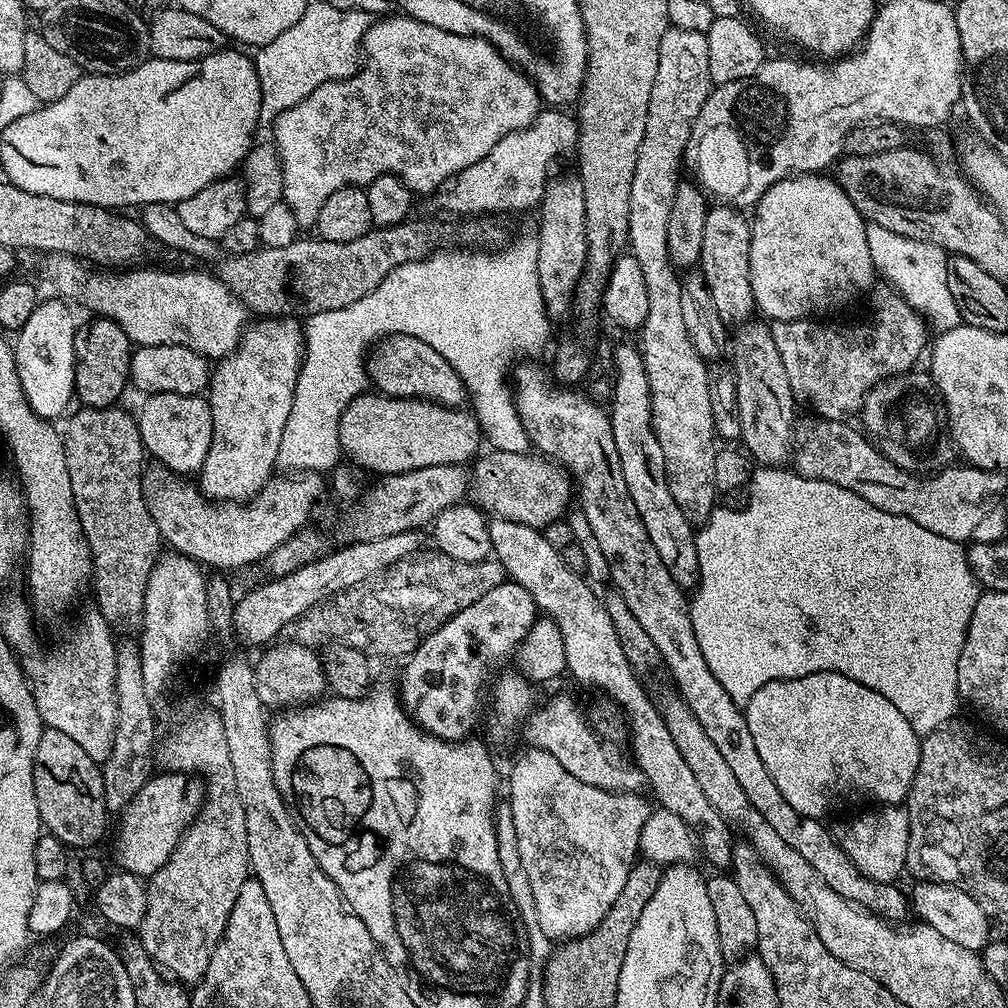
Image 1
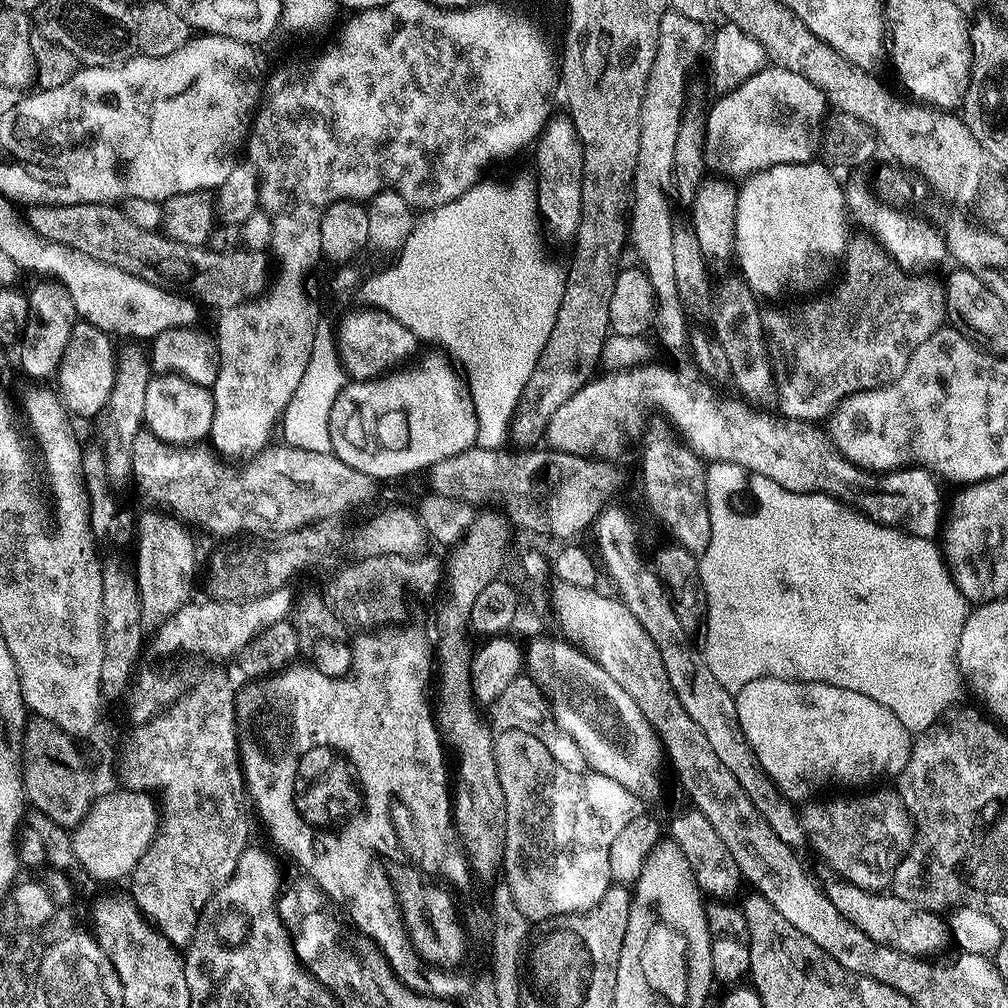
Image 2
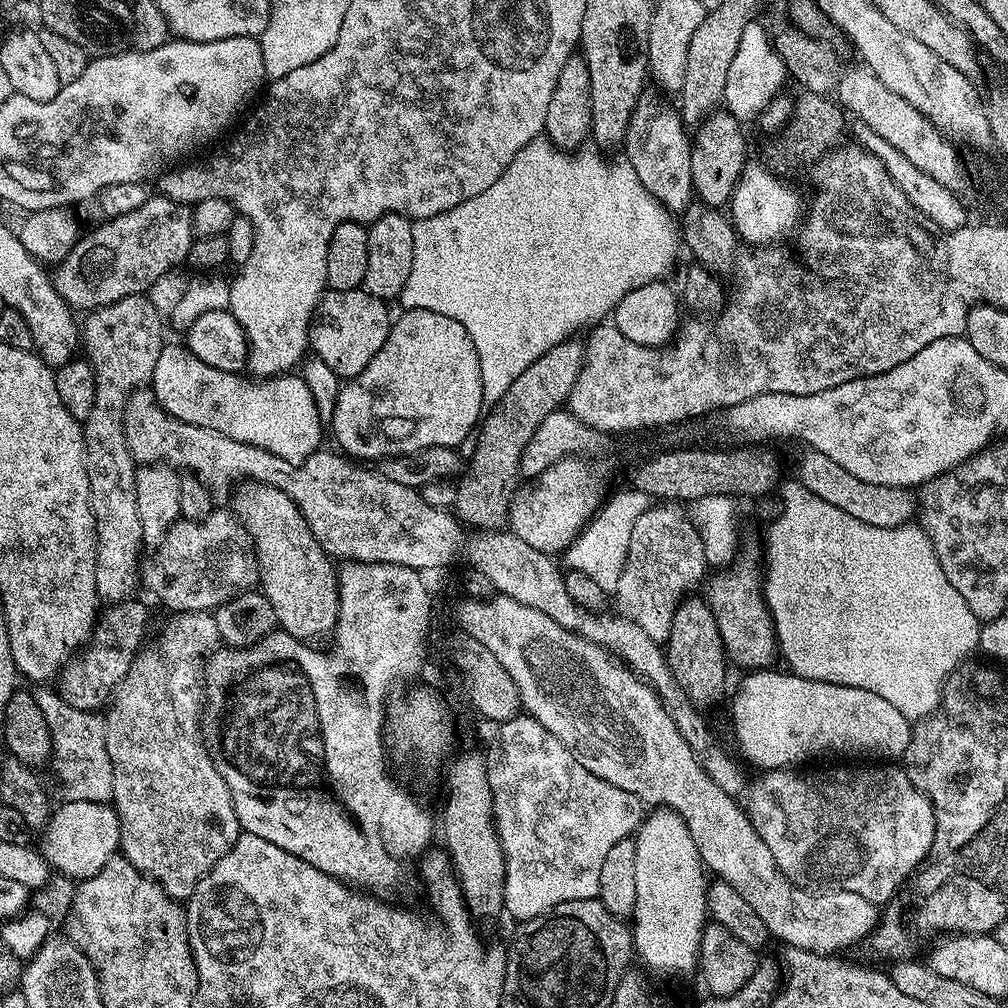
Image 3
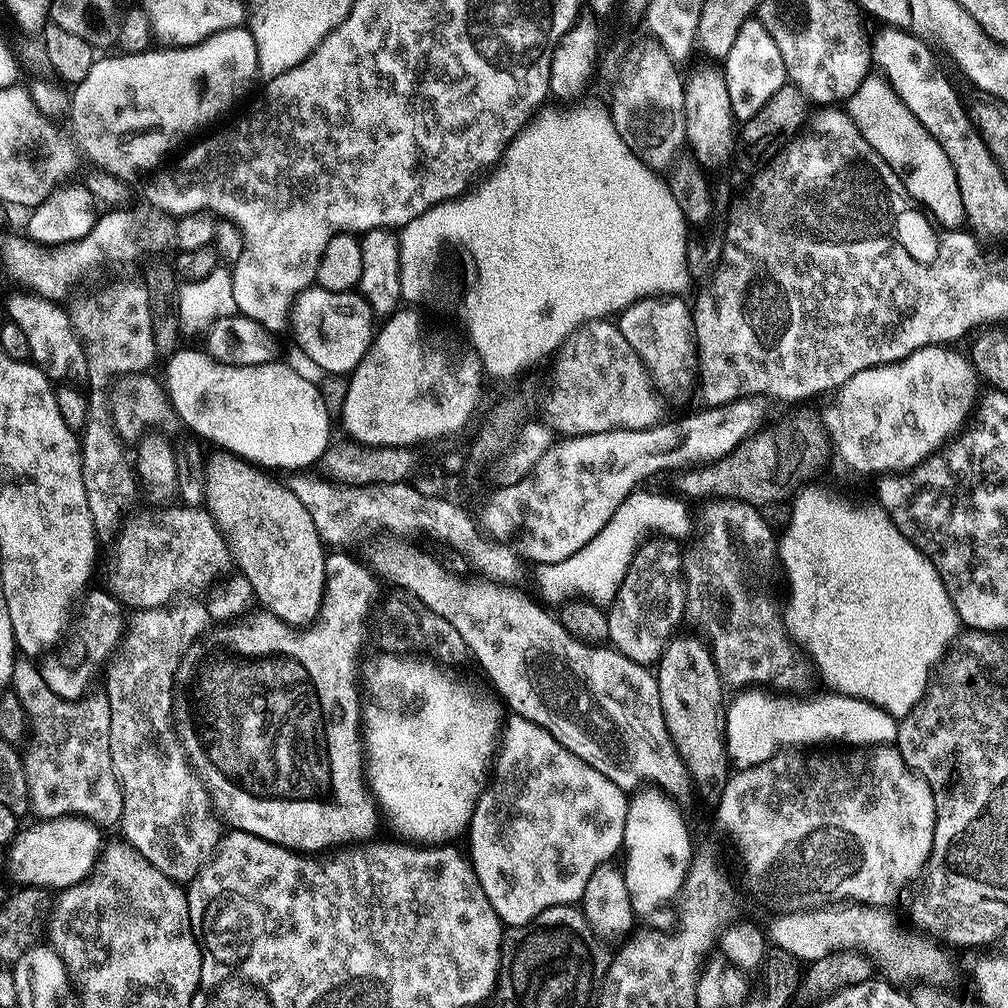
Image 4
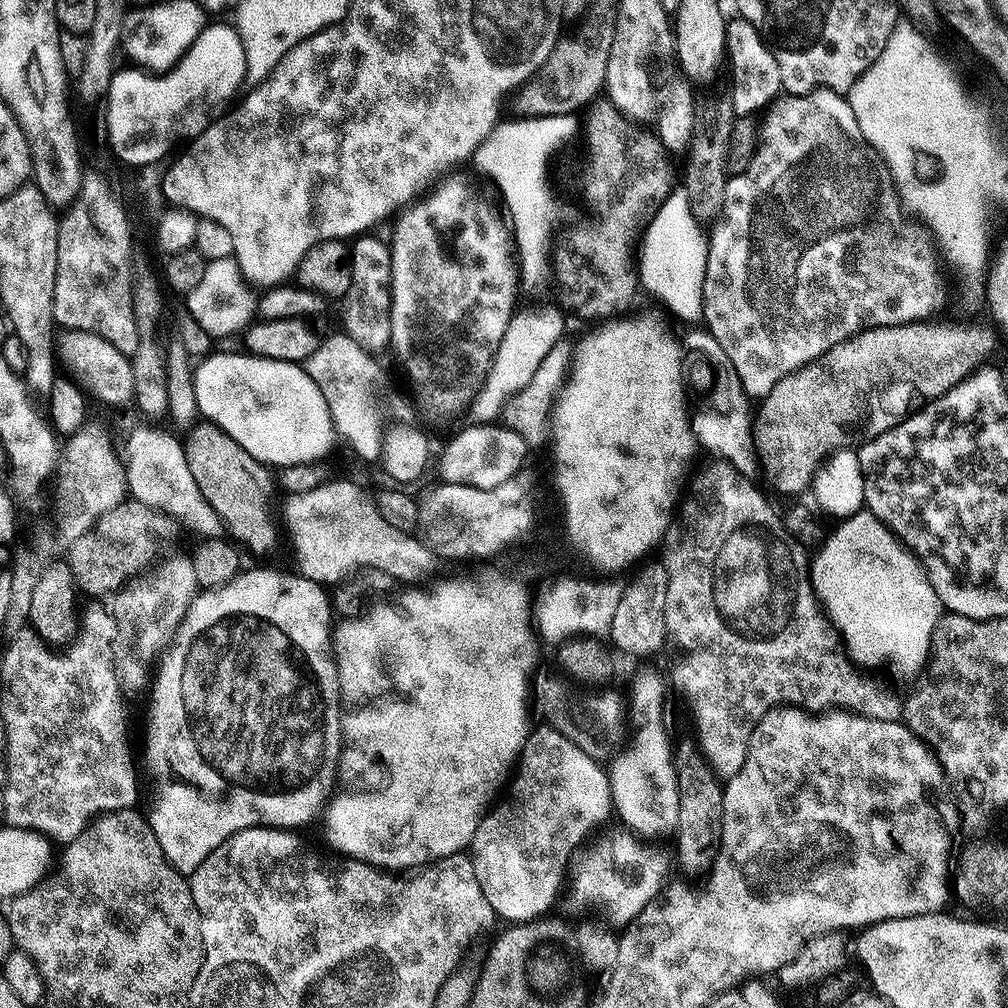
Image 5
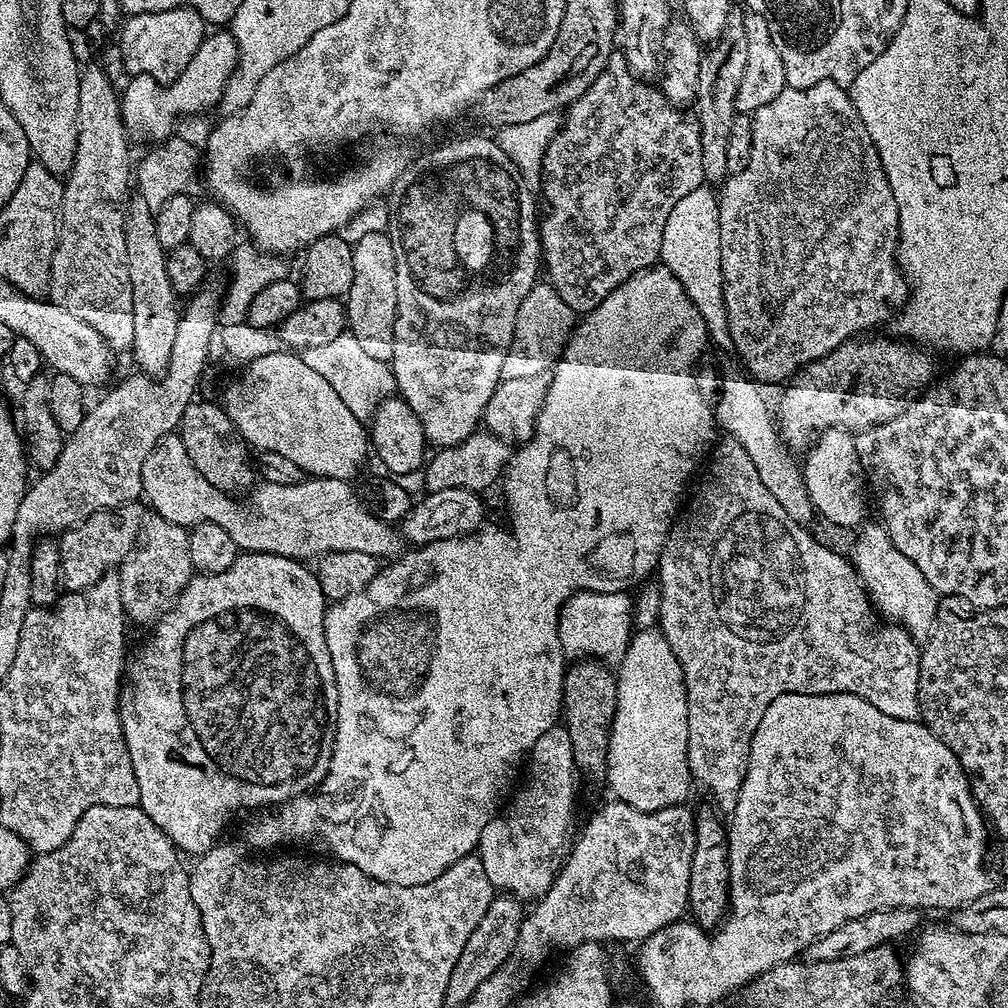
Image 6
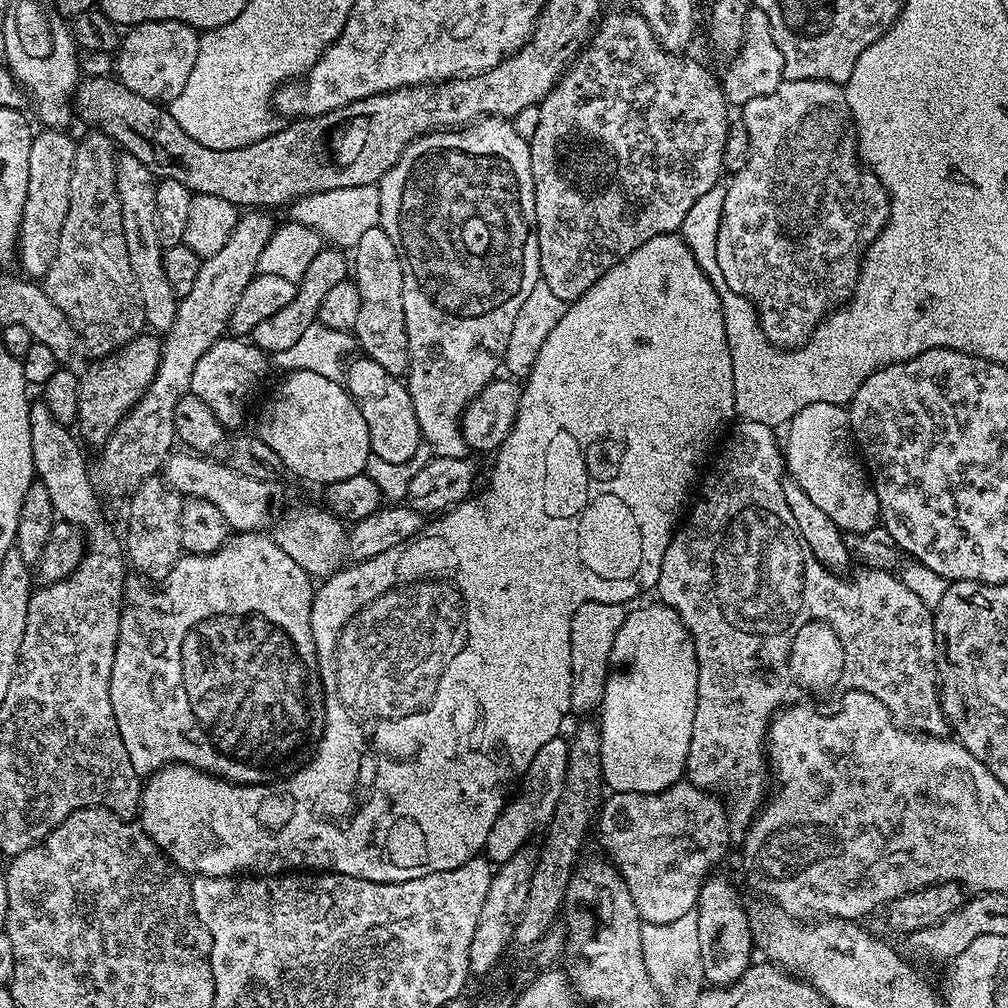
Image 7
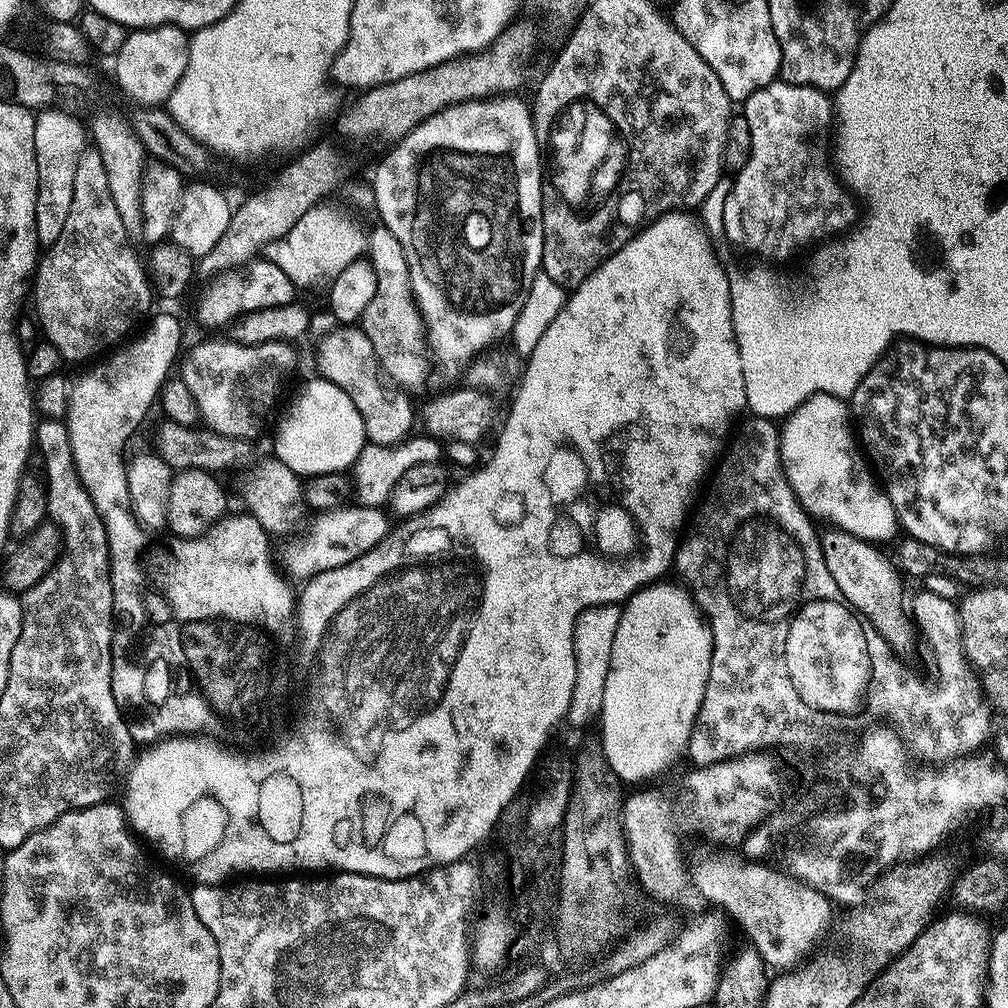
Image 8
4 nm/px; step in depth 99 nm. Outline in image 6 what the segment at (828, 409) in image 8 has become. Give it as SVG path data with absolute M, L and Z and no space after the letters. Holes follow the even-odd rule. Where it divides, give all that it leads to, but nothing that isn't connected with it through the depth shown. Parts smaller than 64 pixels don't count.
M843 428L823 429L813 439L804 458L802 469L805 488L809 492L815 511L831 522L855 529L865 519L863 516L866 477L856 453L853 433L845 432Z

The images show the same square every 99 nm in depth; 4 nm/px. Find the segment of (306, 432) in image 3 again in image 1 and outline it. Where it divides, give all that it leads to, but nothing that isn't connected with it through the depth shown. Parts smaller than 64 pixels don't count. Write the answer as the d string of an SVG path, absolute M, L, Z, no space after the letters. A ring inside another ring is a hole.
M158 393L145 400L144 409L138 412L140 440L145 453L173 474L199 473L212 441L212 411L207 399L200 394Z

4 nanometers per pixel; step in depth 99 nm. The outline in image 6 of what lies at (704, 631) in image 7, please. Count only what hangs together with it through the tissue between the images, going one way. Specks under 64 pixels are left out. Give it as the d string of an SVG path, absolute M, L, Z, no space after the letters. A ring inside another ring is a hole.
M731 438L724 441L726 441L725 444L717 443L711 449L706 467L703 469L704 481L701 482L696 497L692 501L691 499L687 501L685 512L668 531L658 565L658 577L660 576L660 580L658 579L660 589L658 628L663 632L666 642L670 642L670 650L678 658L684 675L688 707L688 769L692 772L693 781L697 785L701 784L712 795L711 803L721 813L730 814L734 810L738 790L746 774L746 766L750 758L750 742L754 738L754 730L758 730L758 722L762 722L762 714L766 714L766 706L770 706L774 698L787 692L794 694L840 692L840 656L848 652L848 648L840 648L840 616L848 616L848 612L852 612L852 604L844 608L840 600L852 600L856 592L840 592L840 572L848 572L848 564L840 564L838 553L832 553L824 546L820 546L805 525L794 521L782 510L774 495L770 494L762 484L754 462L750 460L750 455L738 441Z

